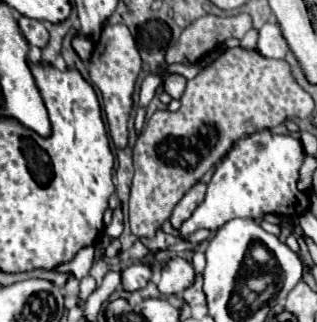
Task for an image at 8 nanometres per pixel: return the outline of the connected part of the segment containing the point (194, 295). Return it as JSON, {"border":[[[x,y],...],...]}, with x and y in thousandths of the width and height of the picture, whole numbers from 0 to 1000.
{"border":[[[621,851],[615,876],[571,913],[596,950],[647,950],[653,944],[653,925],[647,925],[634,888],[640,888],[640,857]]]}

